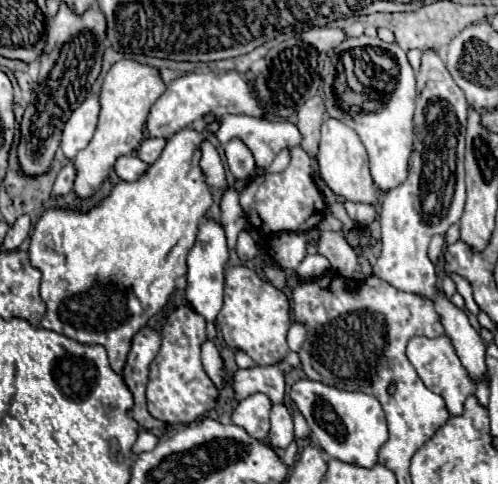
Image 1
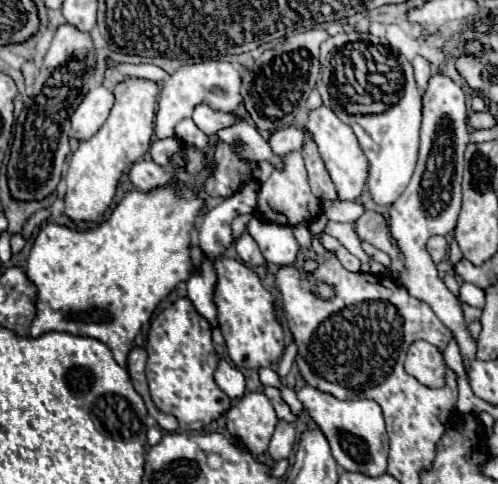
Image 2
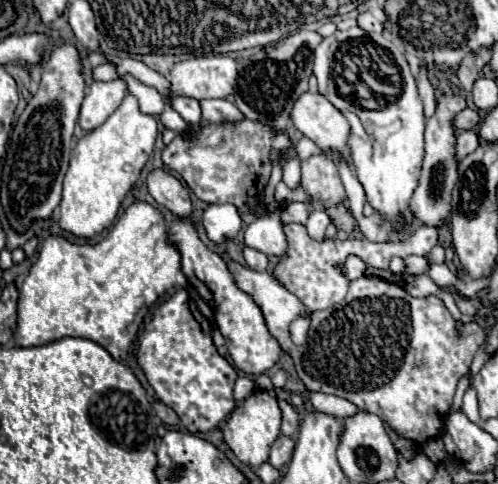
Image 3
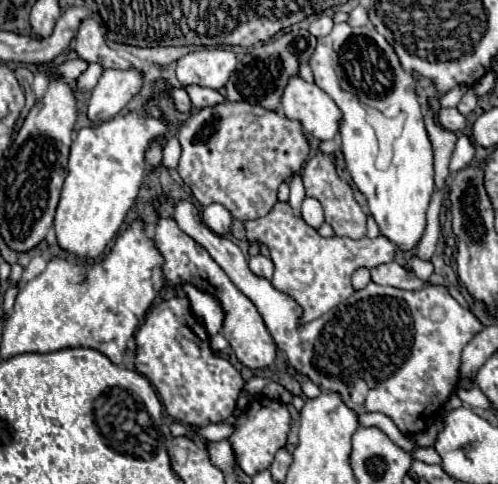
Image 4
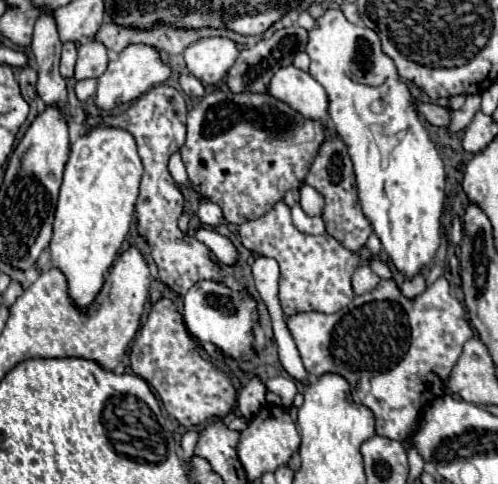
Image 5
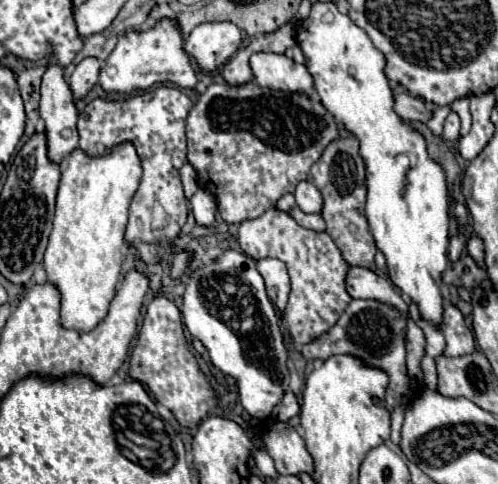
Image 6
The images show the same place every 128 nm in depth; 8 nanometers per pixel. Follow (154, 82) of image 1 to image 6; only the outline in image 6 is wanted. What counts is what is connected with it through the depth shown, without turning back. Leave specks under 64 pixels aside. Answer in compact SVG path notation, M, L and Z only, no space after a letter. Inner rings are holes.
M132 142L116 144L108 154L96 158L84 154L80 148L70 154L62 172L54 228L44 254L48 282L56 284L62 294L60 318L64 328L88 332L106 316L124 260L122 246L128 206L140 178L142 166Z

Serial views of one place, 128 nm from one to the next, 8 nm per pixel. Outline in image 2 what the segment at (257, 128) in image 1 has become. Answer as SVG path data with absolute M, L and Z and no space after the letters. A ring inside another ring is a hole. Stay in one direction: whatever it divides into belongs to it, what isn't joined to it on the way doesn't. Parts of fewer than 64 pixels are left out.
M200 104L200 106L194 108L192 120L194 120L194 124L196 124L202 132L206 132L208 136L212 136L212 134L216 134L216 132L222 130L222 128L234 126L238 120L242 120L242 116L232 114L232 112L218 112L218 110L208 108L206 104ZM294 126L280 128L280 130L268 134L268 144L270 144L272 152L278 154L278 156L286 156L292 150L300 150L302 148L302 140L304 140L302 130L294 128Z

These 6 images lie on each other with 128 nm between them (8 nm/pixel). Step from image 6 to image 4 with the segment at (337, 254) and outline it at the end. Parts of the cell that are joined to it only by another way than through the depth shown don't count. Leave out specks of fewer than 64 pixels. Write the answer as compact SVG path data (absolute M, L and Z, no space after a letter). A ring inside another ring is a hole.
M276 202L272 212L268 216L256 218L246 222L246 236L248 242L260 242L268 248L270 258L274 262L276 274L272 278L272 284L280 290L292 296L302 306L302 316L298 324L308 324L322 314L326 314L330 308L352 296L354 288L350 282L350 276L356 268L374 268L384 262L394 262L396 258L396 246L386 236L378 238L322 238L314 228L310 228L300 216L294 216L290 204Z

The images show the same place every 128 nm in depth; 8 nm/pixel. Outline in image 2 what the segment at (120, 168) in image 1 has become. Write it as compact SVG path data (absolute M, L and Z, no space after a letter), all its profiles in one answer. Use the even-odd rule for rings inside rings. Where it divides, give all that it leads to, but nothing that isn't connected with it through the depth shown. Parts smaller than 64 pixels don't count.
M138 160L130 166L128 170L130 182L140 188L140 190L152 190L156 186L164 186L168 182L172 182L172 174L168 170L164 170L162 166L154 164L152 160Z

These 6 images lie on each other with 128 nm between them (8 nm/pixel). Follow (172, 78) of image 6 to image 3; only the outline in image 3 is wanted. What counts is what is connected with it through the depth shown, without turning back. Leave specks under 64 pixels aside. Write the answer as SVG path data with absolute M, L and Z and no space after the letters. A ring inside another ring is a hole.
M122 80L112 82L92 82L90 92L84 96L80 106L78 124L82 130L94 130L120 106L124 98L126 84ZM202 100L202 116L210 124L224 122L242 122L244 114L230 100Z

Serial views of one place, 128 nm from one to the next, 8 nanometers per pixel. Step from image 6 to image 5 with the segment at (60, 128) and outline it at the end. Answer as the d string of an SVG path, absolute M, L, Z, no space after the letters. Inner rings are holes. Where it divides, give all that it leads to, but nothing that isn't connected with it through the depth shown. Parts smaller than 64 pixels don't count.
M44 10L38 16L32 34L32 52L38 64L38 94L42 96L44 104L60 104L60 108L64 108L66 82L58 72L60 48L62 42L58 38L52 10Z

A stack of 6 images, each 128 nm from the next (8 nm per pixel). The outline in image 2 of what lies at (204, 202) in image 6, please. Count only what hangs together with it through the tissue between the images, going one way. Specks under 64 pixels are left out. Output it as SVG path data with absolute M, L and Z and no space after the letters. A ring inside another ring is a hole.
M246 180L238 192L224 198L214 210L204 214L204 222L198 230L198 246L208 260L218 258L234 242L230 226L232 220L240 214L250 214L256 210L256 190L258 182Z

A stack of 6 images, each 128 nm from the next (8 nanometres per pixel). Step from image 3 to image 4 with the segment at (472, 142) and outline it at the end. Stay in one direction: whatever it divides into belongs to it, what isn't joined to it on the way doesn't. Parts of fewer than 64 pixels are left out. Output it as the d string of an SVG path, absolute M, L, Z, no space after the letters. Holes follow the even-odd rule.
M466 134L458 136L458 142L456 142L456 146L454 146L452 160L450 160L450 166L448 166L448 168L450 168L450 174L454 174L454 172L458 172L460 168L468 166L468 164L472 162L474 154L476 154L476 150L474 150L474 144L472 144L470 136L466 136Z

